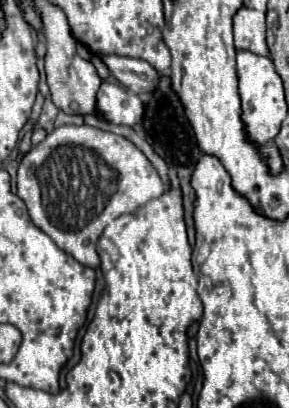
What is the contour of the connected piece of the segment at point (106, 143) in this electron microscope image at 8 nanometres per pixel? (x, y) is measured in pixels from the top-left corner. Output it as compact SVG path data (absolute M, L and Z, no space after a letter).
M90 125L54 129L22 157L18 169L18 197L26 203L34 225L52 237L62 251L92 269L100 267L96 241L106 225L162 193L160 175L134 143Z

